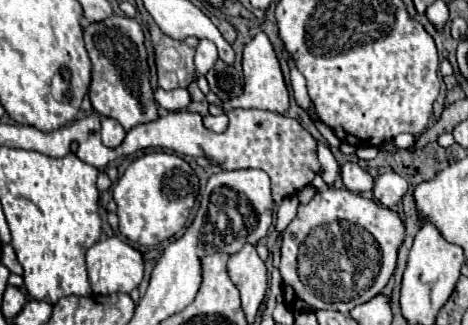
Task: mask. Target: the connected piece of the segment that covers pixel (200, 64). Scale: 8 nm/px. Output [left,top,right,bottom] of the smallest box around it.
[194,39,218,78]

